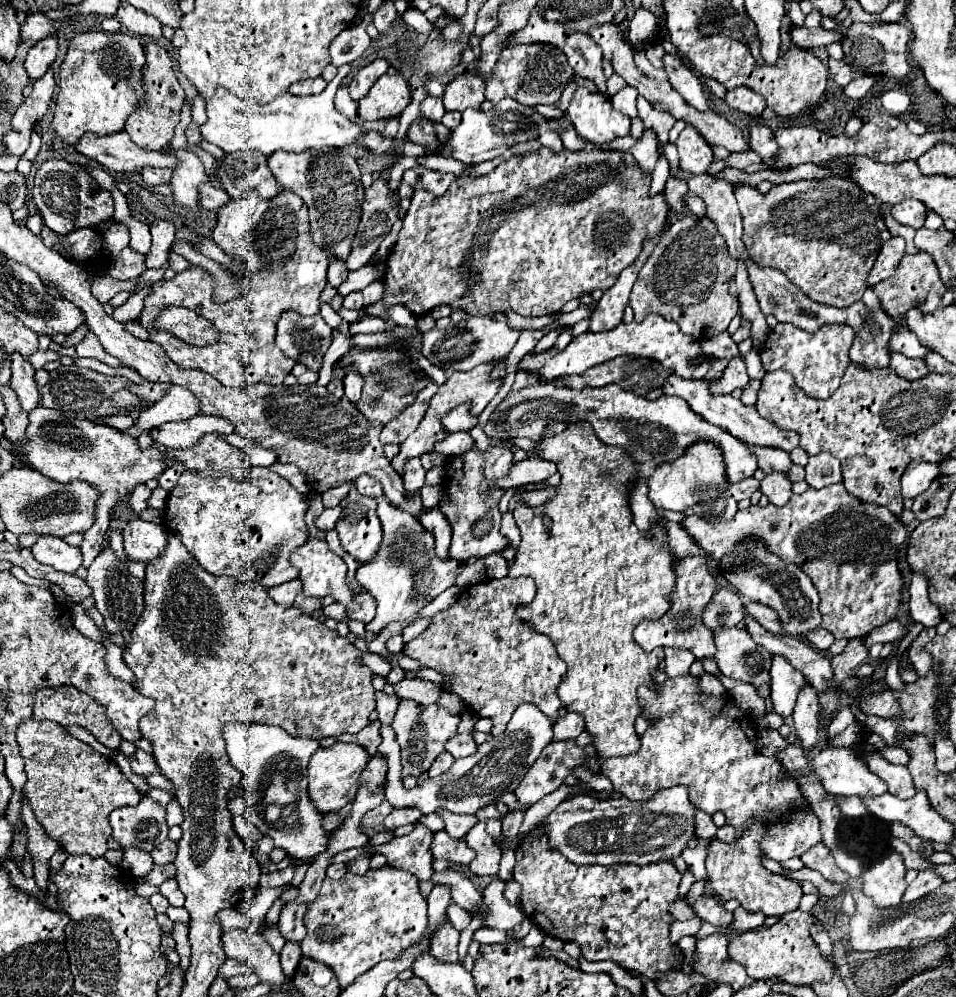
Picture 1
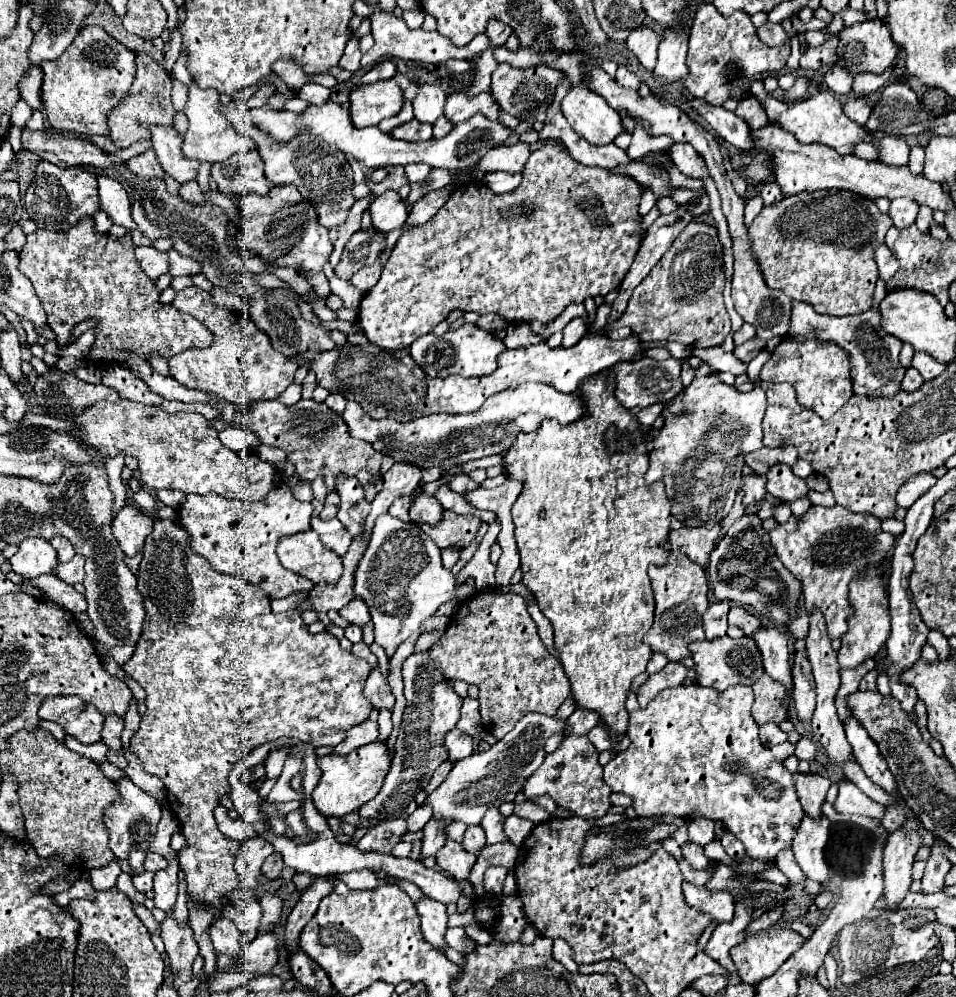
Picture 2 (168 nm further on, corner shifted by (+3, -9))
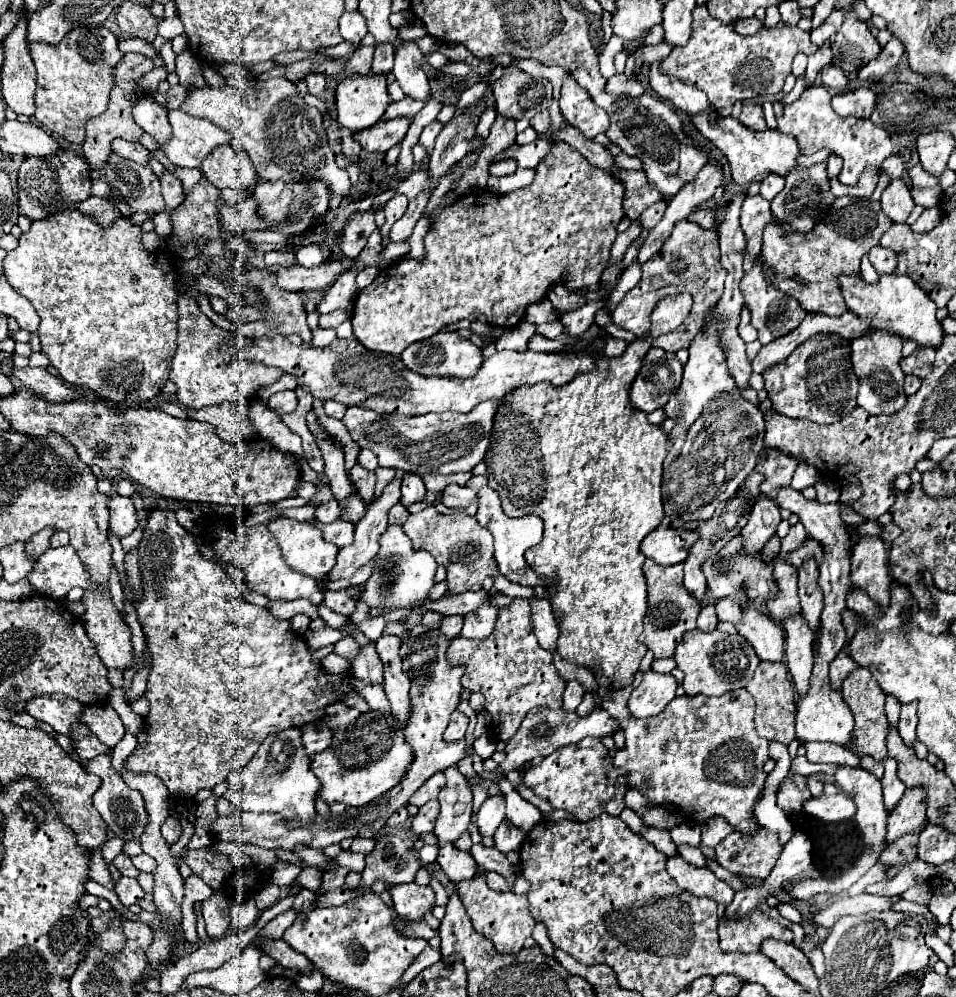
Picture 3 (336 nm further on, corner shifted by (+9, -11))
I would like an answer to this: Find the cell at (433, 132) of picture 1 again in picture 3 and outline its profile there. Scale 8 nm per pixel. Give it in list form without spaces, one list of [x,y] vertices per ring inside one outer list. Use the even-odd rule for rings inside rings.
[[[410,118],[380,120],[380,124],[374,124],[372,128],[368,128],[368,132],[356,132],[354,140],[366,152],[388,152],[406,136],[410,122]]]

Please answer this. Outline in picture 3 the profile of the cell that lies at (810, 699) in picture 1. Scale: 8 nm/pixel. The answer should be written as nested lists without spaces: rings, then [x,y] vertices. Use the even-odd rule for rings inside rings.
[[[802,614],[788,616],[782,620],[786,632],[786,662],[792,674],[794,686],[798,694],[806,694],[810,686],[810,672],[812,672],[812,630],[804,624]]]

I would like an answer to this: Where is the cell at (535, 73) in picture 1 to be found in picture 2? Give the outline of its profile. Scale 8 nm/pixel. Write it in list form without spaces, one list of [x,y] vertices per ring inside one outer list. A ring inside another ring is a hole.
[[[498,64],[498,68],[492,74],[490,94],[494,102],[508,114],[516,118],[532,116],[538,110],[544,110],[552,100],[558,84],[562,82],[564,72],[554,70],[550,66],[532,66],[532,68],[512,68],[510,64]]]

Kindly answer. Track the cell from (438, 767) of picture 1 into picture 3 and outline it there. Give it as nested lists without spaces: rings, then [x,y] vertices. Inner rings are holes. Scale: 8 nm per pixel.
[[[438,772],[438,774],[434,774],[432,778],[428,778],[416,792],[414,792],[414,796],[410,798],[410,802],[408,804],[414,804],[414,806],[422,806],[422,804],[426,804],[428,800],[432,800],[432,798],[438,798],[438,794],[440,794],[440,790],[444,788],[444,784],[446,784],[446,778],[444,778],[444,774],[442,772]]]

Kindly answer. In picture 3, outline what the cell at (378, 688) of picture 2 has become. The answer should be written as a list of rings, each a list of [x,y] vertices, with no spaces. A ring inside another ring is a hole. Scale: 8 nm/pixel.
[[[374,642],[360,646],[358,654],[352,658],[352,674],[364,682],[382,684],[382,664],[374,650]]]

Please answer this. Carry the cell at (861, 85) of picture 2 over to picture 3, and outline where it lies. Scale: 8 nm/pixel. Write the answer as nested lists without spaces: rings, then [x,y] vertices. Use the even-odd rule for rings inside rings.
[[[892,38],[880,52],[880,56],[876,60],[872,60],[872,64],[866,64],[858,78],[860,80],[870,80],[870,78],[876,78],[880,74],[886,74],[890,68],[894,68],[900,60],[900,56],[904,54],[904,44],[900,44],[900,40]]]

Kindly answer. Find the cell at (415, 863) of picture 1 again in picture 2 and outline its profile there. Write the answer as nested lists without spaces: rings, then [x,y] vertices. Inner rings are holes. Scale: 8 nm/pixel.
[[[430,820],[426,822],[424,826],[424,838],[422,838],[422,850],[420,850],[420,860],[428,858],[428,856],[434,856],[442,844],[446,842],[446,834],[444,834],[444,826],[448,822],[446,820]]]

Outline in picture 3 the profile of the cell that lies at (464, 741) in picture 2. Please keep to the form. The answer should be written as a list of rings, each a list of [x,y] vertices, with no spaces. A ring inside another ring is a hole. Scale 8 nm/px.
[[[454,710],[454,712],[452,712],[452,718],[450,718],[450,724],[448,724],[446,732],[444,732],[444,740],[446,740],[446,742],[464,740],[466,728],[468,728],[468,716],[462,714],[460,710]]]

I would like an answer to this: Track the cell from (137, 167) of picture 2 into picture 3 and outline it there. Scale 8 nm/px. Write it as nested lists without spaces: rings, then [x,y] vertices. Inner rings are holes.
[[[116,138],[112,140],[112,150],[128,160],[134,160],[138,164],[148,164],[148,156],[150,152],[140,144],[140,142],[130,142],[130,140],[122,140],[122,138]]]

